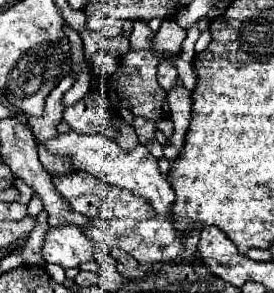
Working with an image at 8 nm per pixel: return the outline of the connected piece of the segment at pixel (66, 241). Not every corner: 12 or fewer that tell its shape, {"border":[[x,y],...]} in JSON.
{"border":[[79,226],[49,230],[43,258],[63,268],[93,262],[99,248]]}

